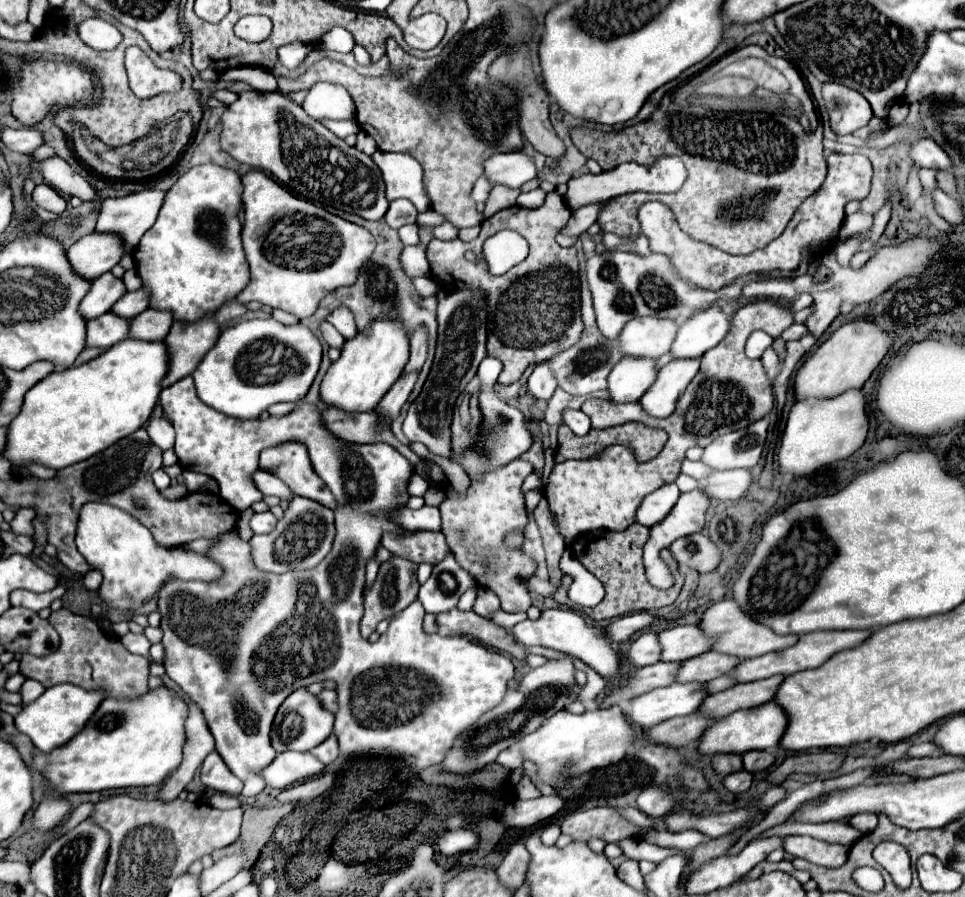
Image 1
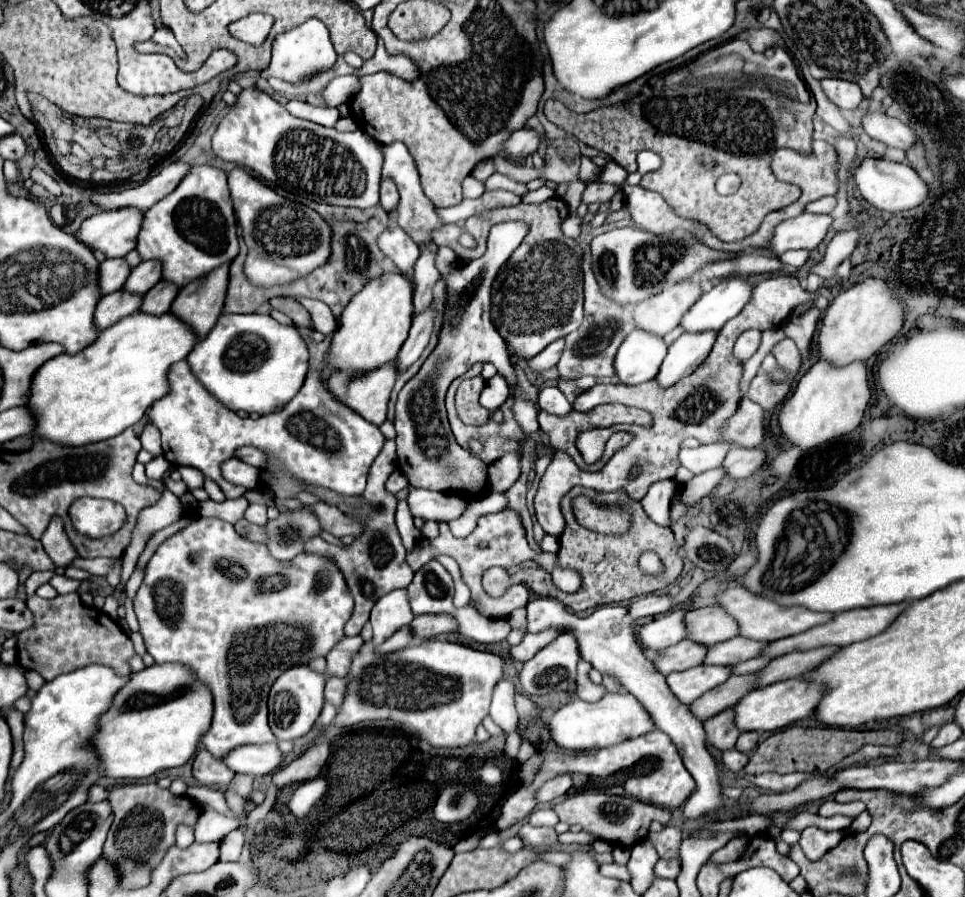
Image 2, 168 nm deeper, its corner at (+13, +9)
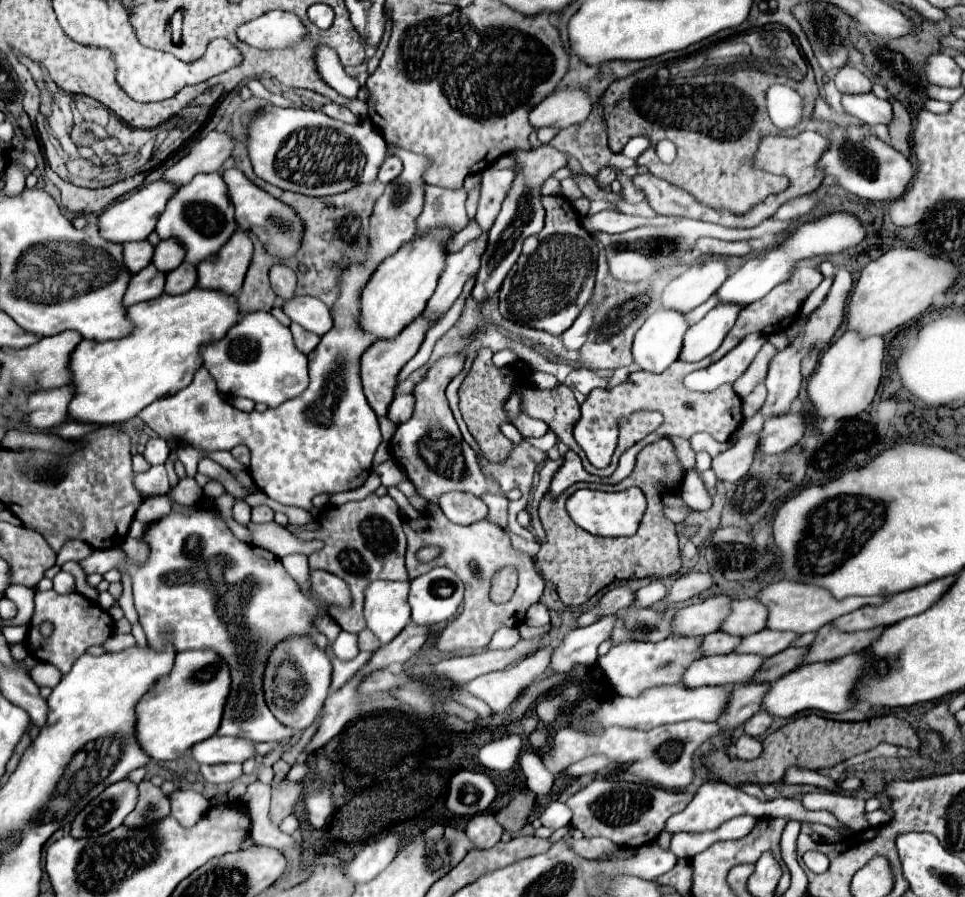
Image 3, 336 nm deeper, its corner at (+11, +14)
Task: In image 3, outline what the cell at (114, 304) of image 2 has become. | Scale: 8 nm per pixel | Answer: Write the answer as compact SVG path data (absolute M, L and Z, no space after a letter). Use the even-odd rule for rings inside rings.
M147 266L145 270L131 276L127 292L123 296L123 306L129 308L137 302L145 302L145 300L153 300L161 296L163 284L165 284L165 274L161 274L153 266Z

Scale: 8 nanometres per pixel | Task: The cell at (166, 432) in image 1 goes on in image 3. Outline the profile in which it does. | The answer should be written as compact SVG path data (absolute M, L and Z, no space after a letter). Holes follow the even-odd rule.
M151 438L147 442L147 448L145 448L143 456L147 458L149 464L165 464L165 460L169 456L169 446L163 438Z

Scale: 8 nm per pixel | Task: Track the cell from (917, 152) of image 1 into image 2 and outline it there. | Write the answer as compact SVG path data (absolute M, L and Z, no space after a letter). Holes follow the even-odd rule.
M867 111L861 117L865 133L889 147L907 151L915 143L915 133L911 127L901 123L897 117L889 117L885 111Z

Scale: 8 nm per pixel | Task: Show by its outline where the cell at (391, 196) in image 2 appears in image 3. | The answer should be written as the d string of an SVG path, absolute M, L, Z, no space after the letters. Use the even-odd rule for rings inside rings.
M389 156L389 158L383 162L381 170L379 170L379 180L381 180L383 184L389 184L389 182L393 182L393 180L397 178L397 174L401 174L401 172L403 172L403 162L401 162L401 158Z

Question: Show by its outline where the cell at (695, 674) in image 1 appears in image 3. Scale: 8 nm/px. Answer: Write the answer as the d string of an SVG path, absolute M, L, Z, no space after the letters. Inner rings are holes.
M765 628L765 630L751 634L751 636L745 636L733 652L737 652L737 654L757 654L761 658L769 658L769 656L779 654L785 648L789 648L795 638L797 638L797 634L775 632L775 630Z

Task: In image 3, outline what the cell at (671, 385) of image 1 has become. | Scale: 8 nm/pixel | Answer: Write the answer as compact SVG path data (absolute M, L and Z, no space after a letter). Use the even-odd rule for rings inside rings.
M715 306L701 322L693 324L685 332L679 360L699 362L705 356L713 354L721 346L725 334L733 328L739 310L739 306Z

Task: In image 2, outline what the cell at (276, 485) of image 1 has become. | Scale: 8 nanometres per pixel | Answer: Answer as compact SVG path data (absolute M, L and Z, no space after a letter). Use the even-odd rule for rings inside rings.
M235 457L221 463L221 471L227 481L231 481L235 485L243 485L247 489L255 489L259 483L259 469L247 465Z

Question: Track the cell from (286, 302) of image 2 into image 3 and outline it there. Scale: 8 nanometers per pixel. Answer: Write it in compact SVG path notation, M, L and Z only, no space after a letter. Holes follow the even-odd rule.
M275 264L271 268L271 286L273 292L283 300L289 302L295 296L295 284L297 284L297 276L289 266L283 264Z

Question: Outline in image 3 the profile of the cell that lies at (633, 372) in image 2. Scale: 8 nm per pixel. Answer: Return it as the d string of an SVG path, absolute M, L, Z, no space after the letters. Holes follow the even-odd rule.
M657 310L635 334L631 348L633 362L645 372L663 372L677 360L687 328L689 324L683 314L677 314L675 310Z

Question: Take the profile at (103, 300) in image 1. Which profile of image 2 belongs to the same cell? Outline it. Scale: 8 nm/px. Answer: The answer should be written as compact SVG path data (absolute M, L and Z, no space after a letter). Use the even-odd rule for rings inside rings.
M105 259L99 271L101 271L101 279L99 279L101 293L107 295L123 287L123 283L127 281L127 275L131 273L131 267L127 265L125 259Z

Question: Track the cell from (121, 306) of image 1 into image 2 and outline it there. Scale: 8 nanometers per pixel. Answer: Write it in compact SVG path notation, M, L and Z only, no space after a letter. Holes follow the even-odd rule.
M155 259L141 261L131 271L131 275L129 275L129 279L127 279L123 289L131 291L131 293L147 293L159 281L161 281L161 267L159 267L159 263L155 263Z

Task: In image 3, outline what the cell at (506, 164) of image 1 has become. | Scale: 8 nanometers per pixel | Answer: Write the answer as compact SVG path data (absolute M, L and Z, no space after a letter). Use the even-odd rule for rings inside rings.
M581 88L575 90L555 90L549 98L537 104L531 114L529 122L535 130L553 126L553 128L567 128L571 124L579 124L589 116L591 100L589 94Z

